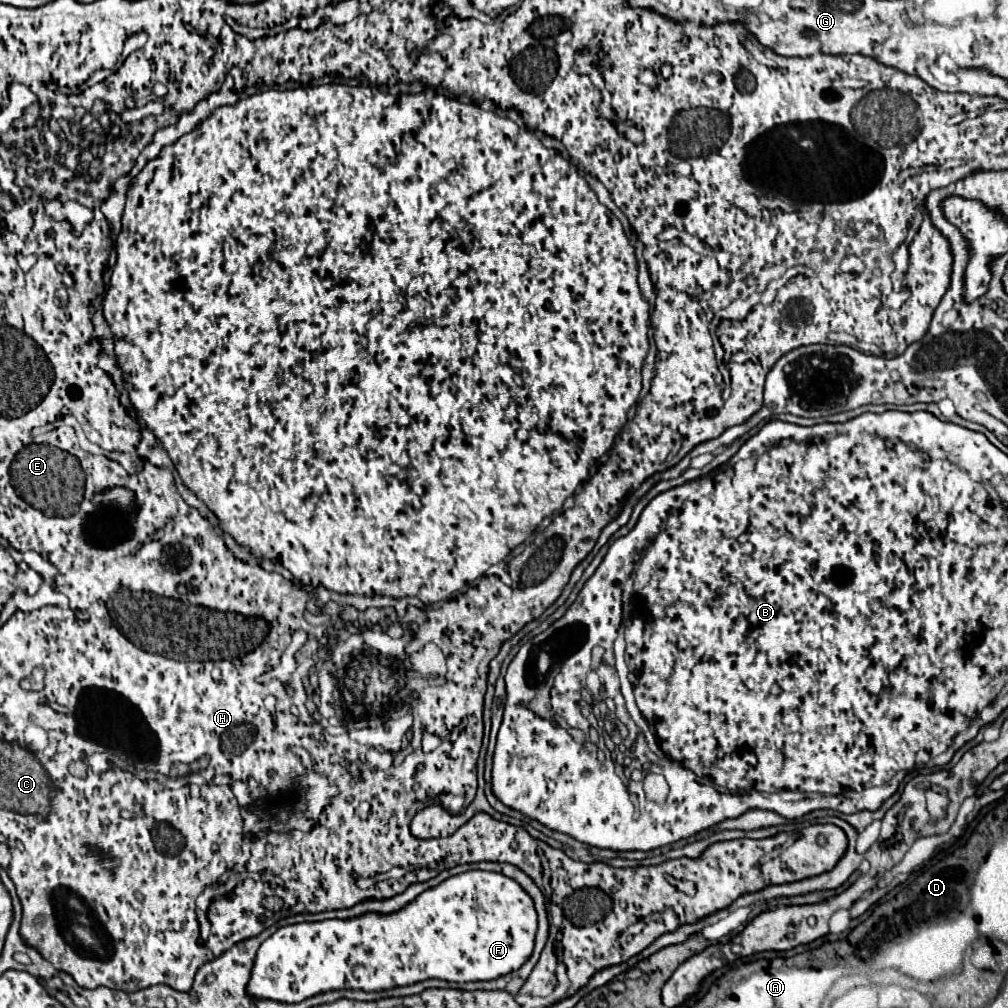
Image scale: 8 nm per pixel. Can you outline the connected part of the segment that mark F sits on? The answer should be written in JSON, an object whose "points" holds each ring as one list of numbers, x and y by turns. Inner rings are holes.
{"points":[[470,870,422,892,406,908,388,916,364,914,352,920,302,922,278,928,258,948,246,994,258,1000,296,1004,320,992,340,988,374,992,416,984,428,978,442,978,448,982,496,980,508,972,516,972,532,956,536,930,538,916,534,902,520,884,514,884,514,880,500,872]]}

